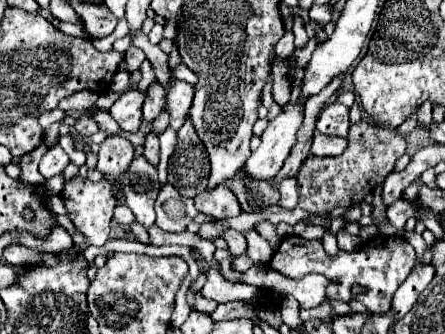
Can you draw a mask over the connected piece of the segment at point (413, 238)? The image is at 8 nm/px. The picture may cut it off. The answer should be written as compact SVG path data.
M407 230L403 232L403 236L411 242L411 246L417 250L417 256L421 258L421 256L423 256L423 252L425 252L425 248L427 248L427 246L425 246L423 236L421 236L421 234L417 234L417 232L407 232Z

